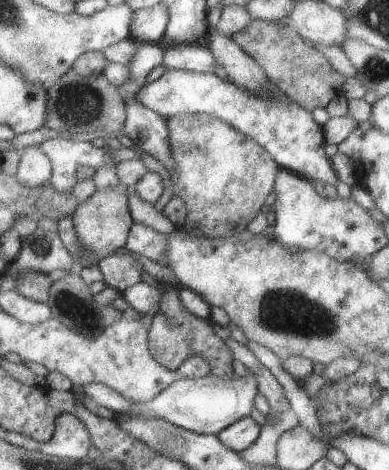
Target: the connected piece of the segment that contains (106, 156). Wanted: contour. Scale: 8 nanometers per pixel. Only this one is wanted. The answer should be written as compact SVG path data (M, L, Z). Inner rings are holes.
M49 138L35 147L42 149L53 162L54 176L51 183L57 191L72 193L78 184L79 167L91 166L95 171L111 165L117 167L118 161L106 145L97 148L93 143L75 141L70 138Z

